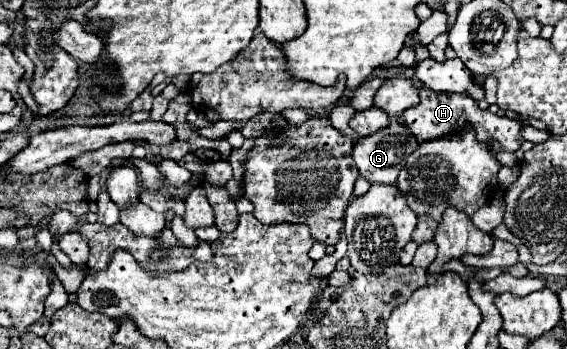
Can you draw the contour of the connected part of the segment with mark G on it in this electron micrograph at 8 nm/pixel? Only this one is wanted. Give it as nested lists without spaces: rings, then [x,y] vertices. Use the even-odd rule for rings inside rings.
[[[396,117],[390,119],[390,125],[386,129],[382,129],[382,133],[374,133],[372,137],[362,137],[354,143],[354,163],[360,171],[360,175],[368,181],[368,183],[384,183],[384,185],[392,185],[396,183],[398,171],[404,165],[406,155],[410,155],[414,149],[418,147],[418,141],[412,137],[410,131],[406,131],[404,125],[400,125],[400,121]]]

